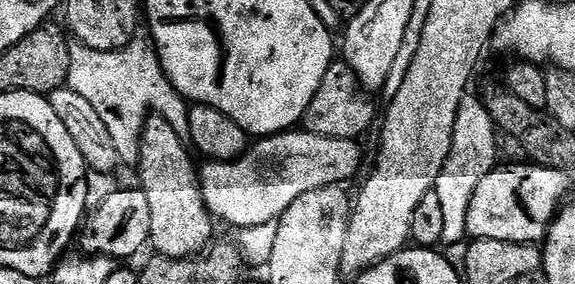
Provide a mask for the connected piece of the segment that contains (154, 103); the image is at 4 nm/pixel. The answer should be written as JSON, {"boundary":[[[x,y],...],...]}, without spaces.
{"boundary":[[[137,40],[126,49],[117,49],[115,53],[103,53],[88,49],[79,43],[73,44],[70,48],[70,71],[67,83],[69,89],[85,97],[94,110],[98,111],[99,118],[106,123],[110,139],[114,141],[119,160],[124,165],[126,163],[132,166],[135,166],[140,159],[140,136],[144,130],[144,123],[150,116],[150,111],[155,111],[159,116],[166,118],[176,133],[184,135],[188,131],[190,110],[189,102],[176,92],[176,88],[168,82],[168,76],[160,68],[160,59],[156,55],[155,48],[150,47],[147,40],[139,41]]]}

